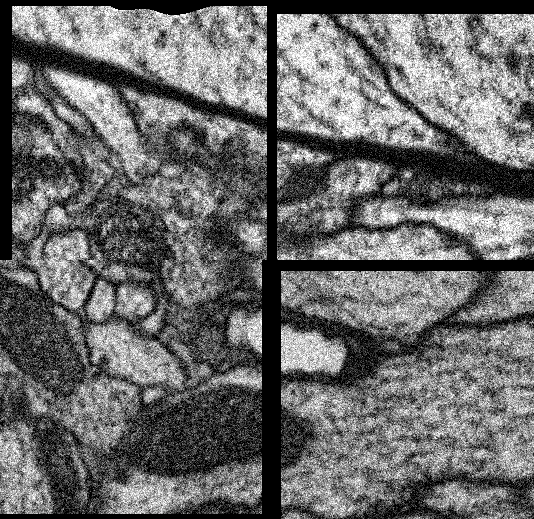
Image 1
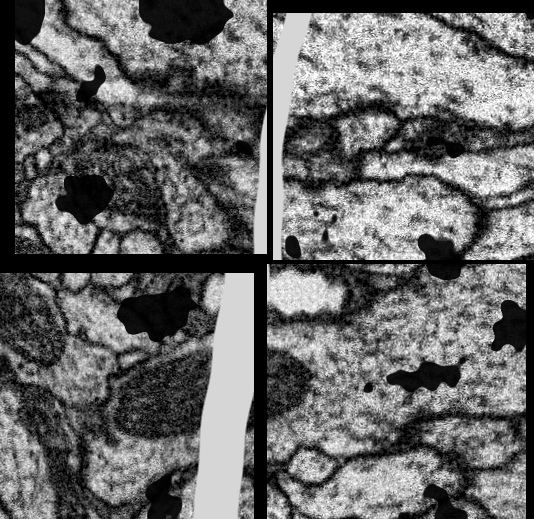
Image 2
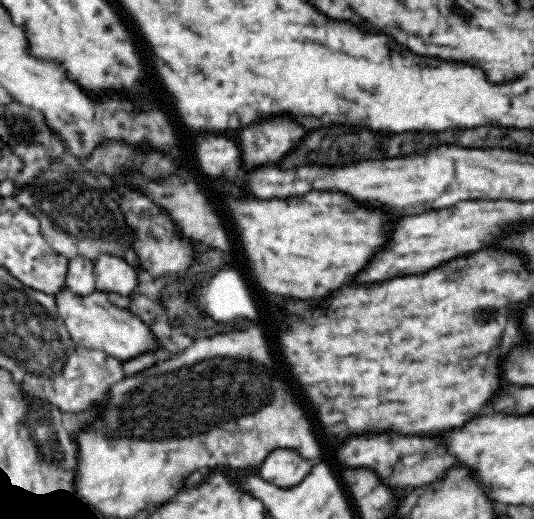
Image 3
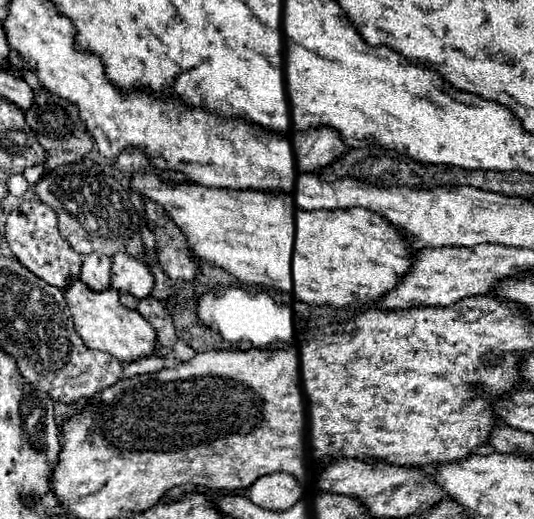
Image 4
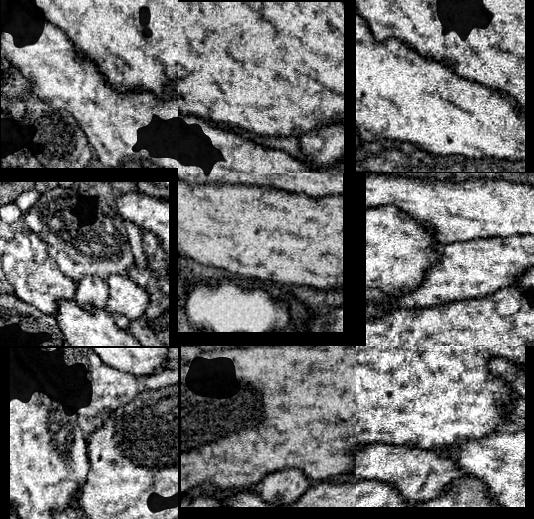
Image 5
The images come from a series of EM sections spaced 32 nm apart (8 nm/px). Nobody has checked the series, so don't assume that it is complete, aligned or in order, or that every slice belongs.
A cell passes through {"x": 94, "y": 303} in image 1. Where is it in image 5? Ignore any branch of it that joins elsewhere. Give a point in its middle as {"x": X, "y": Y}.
{"x": 90, "y": 290}

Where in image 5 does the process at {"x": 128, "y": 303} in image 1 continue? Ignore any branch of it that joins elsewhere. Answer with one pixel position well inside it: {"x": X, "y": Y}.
{"x": 131, "y": 300}

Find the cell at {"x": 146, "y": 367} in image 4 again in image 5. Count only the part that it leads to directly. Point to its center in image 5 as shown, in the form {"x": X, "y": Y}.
{"x": 158, "y": 380}

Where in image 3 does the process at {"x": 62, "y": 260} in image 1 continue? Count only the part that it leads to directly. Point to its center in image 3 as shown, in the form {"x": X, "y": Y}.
{"x": 14, "y": 241}

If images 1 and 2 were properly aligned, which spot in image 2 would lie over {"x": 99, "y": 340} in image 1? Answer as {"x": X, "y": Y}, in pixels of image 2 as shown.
{"x": 75, "y": 311}

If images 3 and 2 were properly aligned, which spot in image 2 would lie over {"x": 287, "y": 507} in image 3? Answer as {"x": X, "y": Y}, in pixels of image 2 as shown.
{"x": 313, "y": 503}

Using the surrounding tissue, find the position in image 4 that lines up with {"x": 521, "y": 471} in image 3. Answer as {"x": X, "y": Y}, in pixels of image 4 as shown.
{"x": 520, "y": 515}

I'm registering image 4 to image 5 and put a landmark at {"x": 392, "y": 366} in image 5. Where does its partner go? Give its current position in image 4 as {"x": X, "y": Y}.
{"x": 368, "y": 380}

